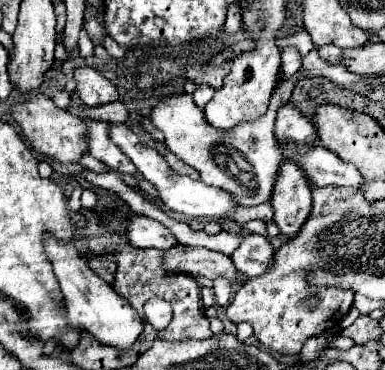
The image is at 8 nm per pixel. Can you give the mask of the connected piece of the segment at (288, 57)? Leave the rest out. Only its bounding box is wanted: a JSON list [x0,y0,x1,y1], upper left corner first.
[281,46,301,80]

